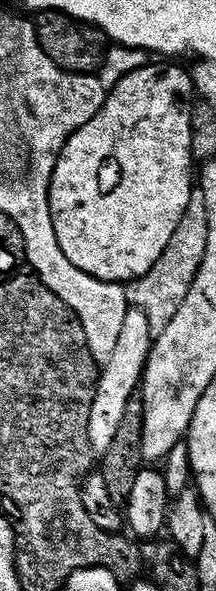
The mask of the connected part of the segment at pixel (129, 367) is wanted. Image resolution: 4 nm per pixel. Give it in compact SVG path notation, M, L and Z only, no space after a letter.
M131 308L127 311L125 324L121 328L121 335L117 340L116 353L103 366L99 377L99 384L95 390L93 410L89 418L89 440L92 451L101 456L109 454L117 433L121 428L122 419L129 402L134 399L142 385L145 369L150 358L154 332L149 326L149 318L143 311Z

